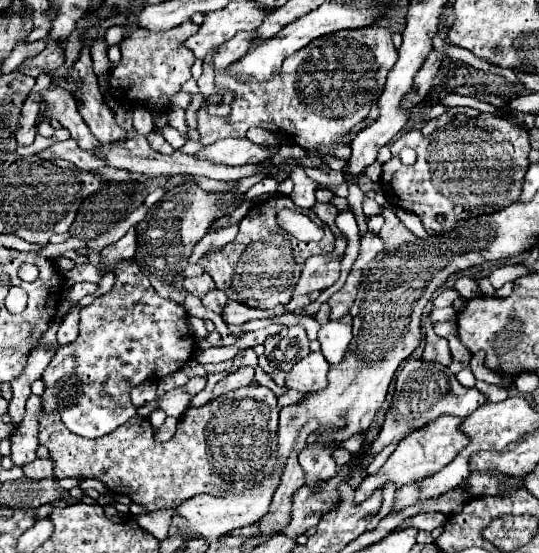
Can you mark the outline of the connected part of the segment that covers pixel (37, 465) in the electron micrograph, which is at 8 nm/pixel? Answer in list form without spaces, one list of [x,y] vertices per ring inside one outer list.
[[[34,459],[32,463],[26,463],[22,471],[30,479],[46,479],[52,477],[52,467],[54,467],[52,459]]]

